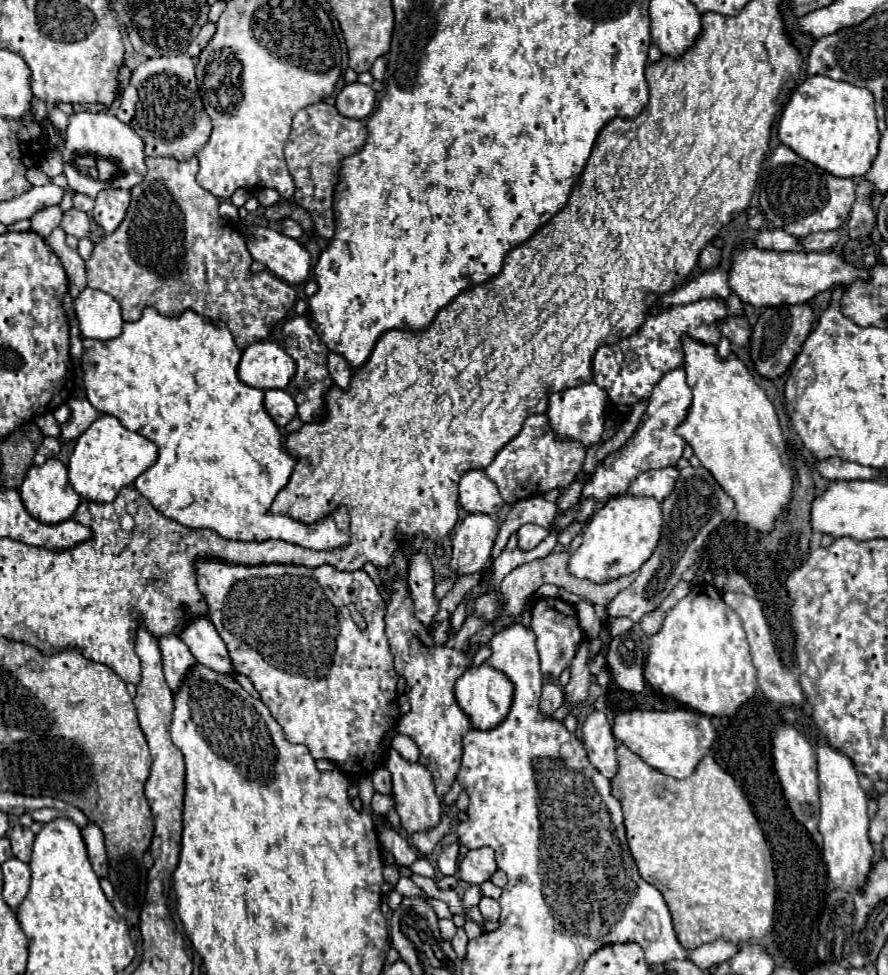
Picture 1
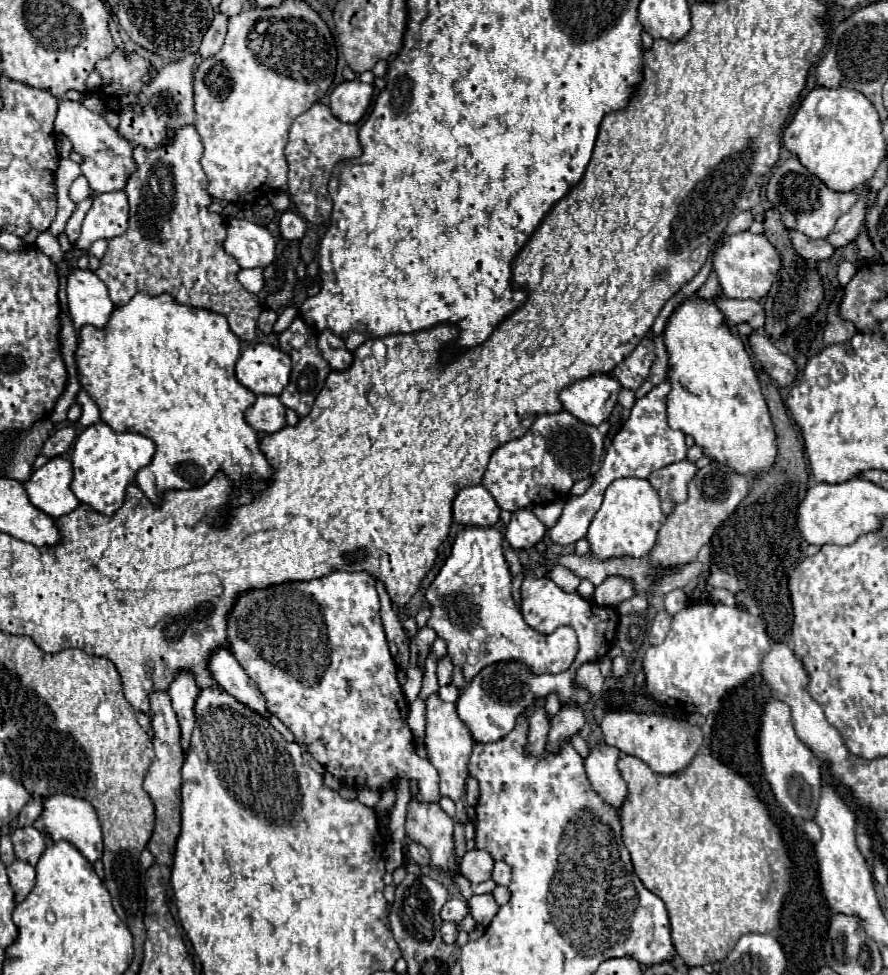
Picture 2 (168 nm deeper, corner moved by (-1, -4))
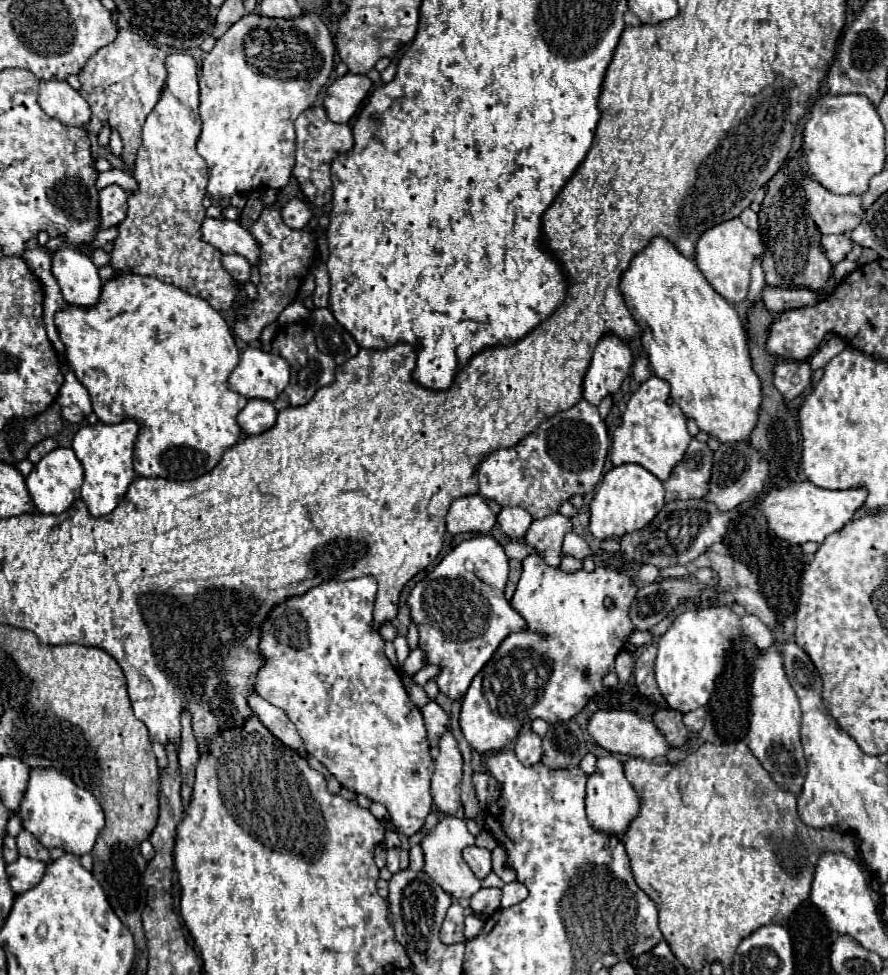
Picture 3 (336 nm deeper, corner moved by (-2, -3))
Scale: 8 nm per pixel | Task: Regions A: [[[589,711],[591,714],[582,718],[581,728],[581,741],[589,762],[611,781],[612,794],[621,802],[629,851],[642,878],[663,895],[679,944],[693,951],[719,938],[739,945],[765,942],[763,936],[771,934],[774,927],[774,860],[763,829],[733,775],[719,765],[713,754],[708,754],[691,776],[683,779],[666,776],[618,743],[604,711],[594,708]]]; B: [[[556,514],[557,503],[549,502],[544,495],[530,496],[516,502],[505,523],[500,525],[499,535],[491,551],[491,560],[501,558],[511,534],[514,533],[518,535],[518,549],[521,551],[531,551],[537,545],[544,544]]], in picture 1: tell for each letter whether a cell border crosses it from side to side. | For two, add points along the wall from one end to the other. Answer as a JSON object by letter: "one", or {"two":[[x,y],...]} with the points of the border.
{"A":{"two":[[618,743],[615,748],[617,770],[611,779]]},"B":{"two":[[549,529],[537,523],[525,523],[516,532]]}}

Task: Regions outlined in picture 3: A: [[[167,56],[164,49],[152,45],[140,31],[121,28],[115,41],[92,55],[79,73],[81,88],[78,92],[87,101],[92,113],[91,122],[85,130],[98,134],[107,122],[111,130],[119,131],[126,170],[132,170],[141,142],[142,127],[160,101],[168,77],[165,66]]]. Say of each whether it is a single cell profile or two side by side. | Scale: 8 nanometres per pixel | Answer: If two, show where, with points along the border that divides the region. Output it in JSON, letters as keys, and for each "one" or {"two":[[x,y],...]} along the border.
{"A":"one"}

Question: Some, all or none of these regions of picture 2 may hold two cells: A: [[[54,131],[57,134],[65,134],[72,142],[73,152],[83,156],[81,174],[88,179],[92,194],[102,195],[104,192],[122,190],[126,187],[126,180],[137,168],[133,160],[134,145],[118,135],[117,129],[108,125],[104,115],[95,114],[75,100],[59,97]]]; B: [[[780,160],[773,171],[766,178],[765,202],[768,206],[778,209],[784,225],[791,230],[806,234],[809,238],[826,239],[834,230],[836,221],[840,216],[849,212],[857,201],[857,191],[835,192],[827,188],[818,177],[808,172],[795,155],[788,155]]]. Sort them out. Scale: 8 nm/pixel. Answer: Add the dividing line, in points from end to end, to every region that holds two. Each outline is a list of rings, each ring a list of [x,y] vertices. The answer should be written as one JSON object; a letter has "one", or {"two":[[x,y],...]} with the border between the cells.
{"A":"one","B":"one"}

